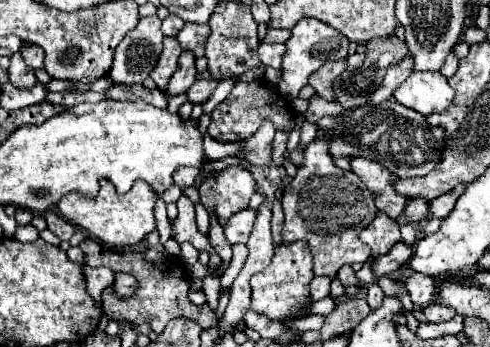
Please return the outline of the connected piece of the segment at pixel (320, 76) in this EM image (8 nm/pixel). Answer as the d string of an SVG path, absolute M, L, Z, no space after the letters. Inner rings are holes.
M346 60L342 62L326 62L322 68L318 68L314 74L310 74L308 84L314 88L318 96L326 100L336 100L333 82L346 69Z

